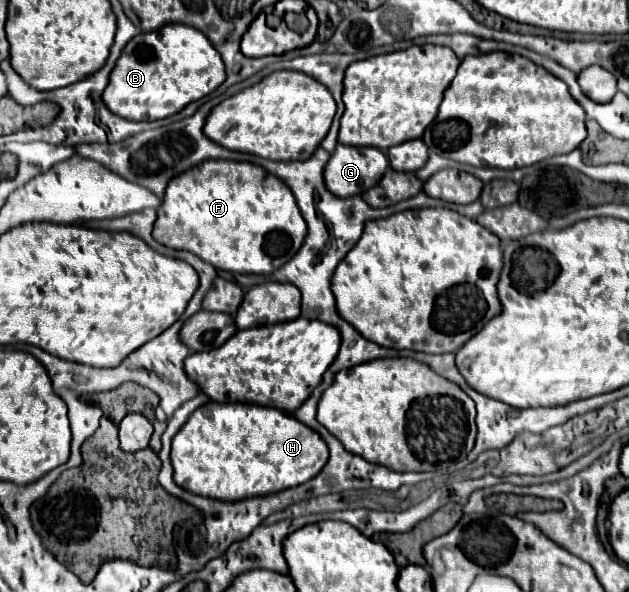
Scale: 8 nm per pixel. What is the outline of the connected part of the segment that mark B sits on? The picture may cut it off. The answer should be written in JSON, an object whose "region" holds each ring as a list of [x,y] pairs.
{"region":[[[169,23],[159,31],[139,33],[123,49],[109,77],[103,101],[111,113],[133,121],[157,121],[179,113],[191,101],[207,97],[225,81],[225,65],[217,49],[195,27]]]}

